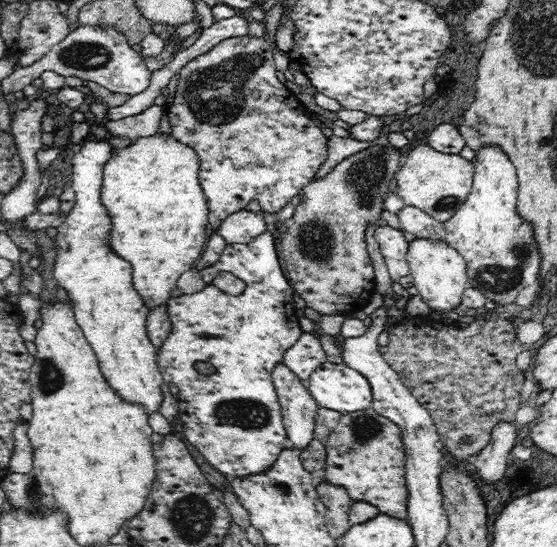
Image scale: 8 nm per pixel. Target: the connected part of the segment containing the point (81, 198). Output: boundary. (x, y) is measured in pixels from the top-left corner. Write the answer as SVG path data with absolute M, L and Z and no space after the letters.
M93 98L89 116L101 125L90 125L81 150L72 157L69 183L75 192L75 205L65 215L64 223L58 226L54 238L54 278L65 289L75 320L93 347L109 387L125 401L145 407L149 414L159 410L163 400L161 385L165 381L158 368L155 345L147 335L146 320L150 309L133 287L132 265L121 259L110 246L111 215L101 203L104 166L113 152L113 146L106 139L114 137L102 124L110 121L107 110L109 106L103 100Z

